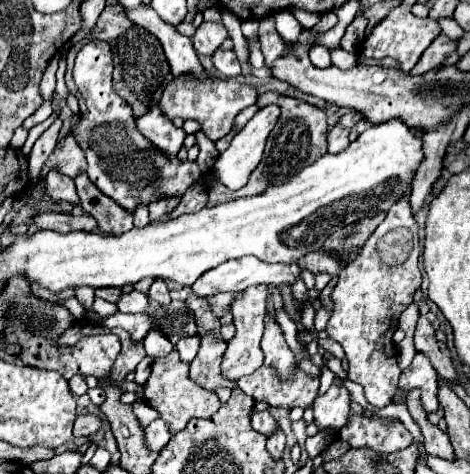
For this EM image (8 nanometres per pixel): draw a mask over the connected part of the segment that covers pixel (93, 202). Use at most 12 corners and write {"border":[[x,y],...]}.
{"border":[[87,174],[75,178],[81,206],[107,234],[133,228],[133,212]]}

